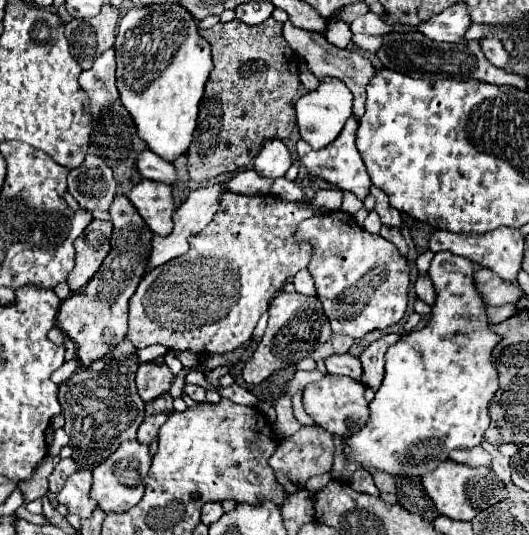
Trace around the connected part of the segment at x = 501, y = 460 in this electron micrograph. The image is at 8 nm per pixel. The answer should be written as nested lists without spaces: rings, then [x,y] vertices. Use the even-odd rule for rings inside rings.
[[[482,440],[482,444],[480,444],[490,456],[492,456],[492,464],[490,464],[490,470],[504,482],[504,484],[512,484],[510,482],[510,458],[506,458],[506,456],[502,456],[500,452],[498,452],[498,446],[494,446],[494,444],[488,444],[486,440]]]

